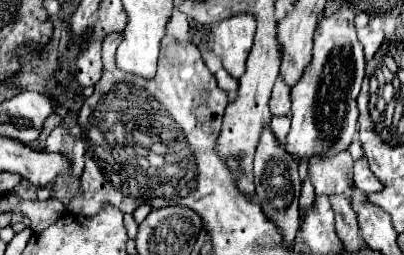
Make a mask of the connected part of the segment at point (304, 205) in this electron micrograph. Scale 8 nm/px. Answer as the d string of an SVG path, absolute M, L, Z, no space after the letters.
M305 177L303 187L301 187L301 201L299 201L299 205L301 205L301 209L303 209L303 211L307 211L307 209L311 207L311 199L315 199L315 189L313 189L311 179L309 179L309 177Z

